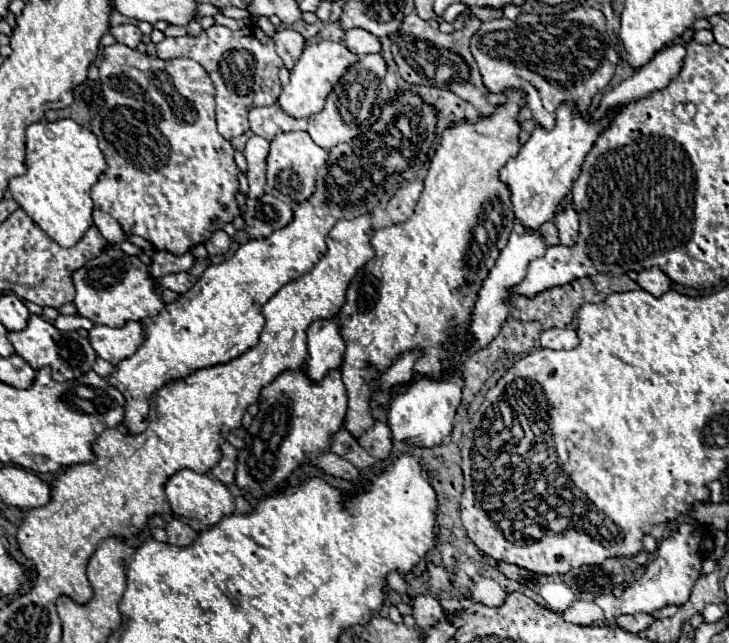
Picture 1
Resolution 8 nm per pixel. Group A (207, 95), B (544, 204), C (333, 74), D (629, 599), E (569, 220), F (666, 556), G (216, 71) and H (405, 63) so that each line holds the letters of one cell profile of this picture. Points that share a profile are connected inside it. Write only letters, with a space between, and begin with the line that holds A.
A
B
C
D F
E
G
H

